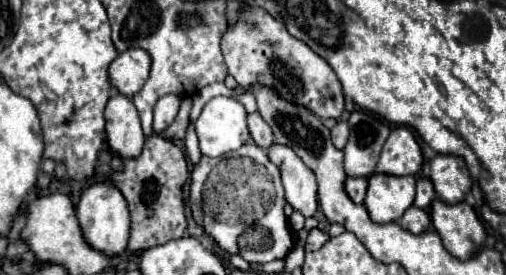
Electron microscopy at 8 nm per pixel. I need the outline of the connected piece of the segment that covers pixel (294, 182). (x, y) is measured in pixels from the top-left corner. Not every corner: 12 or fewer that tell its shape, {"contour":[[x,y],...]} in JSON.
{"contour":[[289,146],[267,154],[281,172],[285,200],[305,218],[317,212],[313,172]]}

